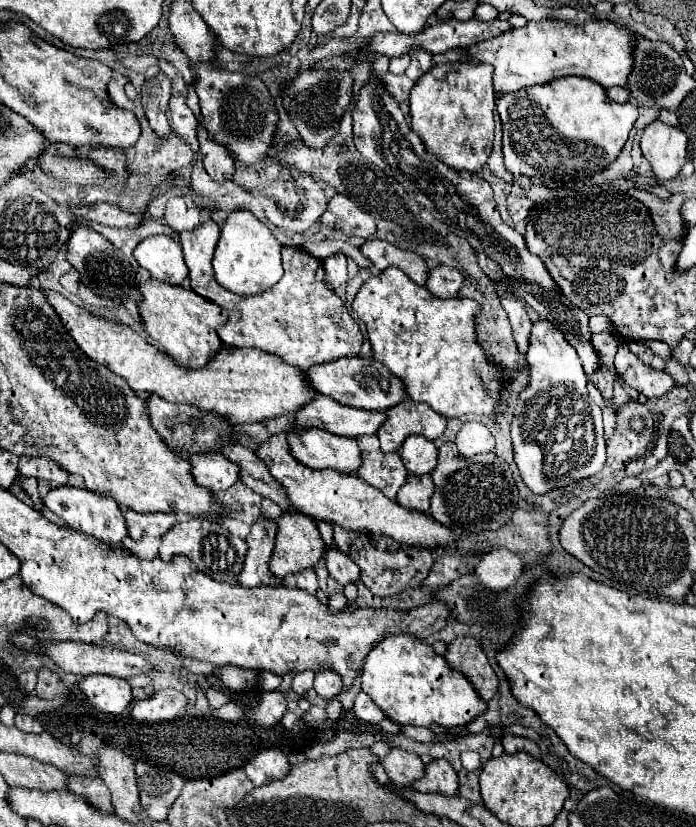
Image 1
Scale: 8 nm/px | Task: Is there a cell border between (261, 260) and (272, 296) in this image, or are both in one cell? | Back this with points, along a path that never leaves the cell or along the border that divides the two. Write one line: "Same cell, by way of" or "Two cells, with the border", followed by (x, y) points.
Two cells, with the border (252, 297), (259, 295), (264, 289), (272, 288), (275, 284), (279, 283), (284, 274), (282, 260)

